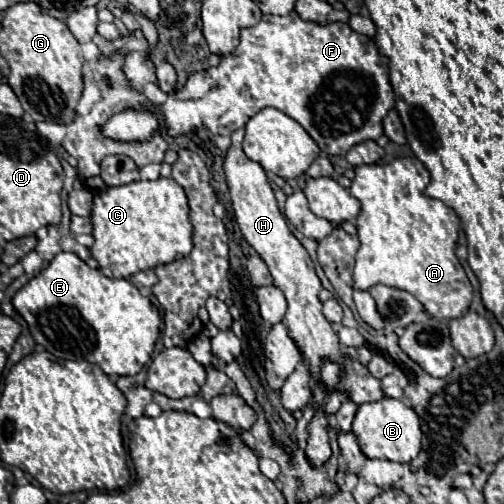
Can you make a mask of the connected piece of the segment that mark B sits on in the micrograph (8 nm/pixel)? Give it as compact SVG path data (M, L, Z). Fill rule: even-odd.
M391 397L359 405L357 415L353 419L353 435L357 437L361 451L369 459L389 459L397 463L409 463L411 459L415 459L417 453L421 451L421 437L423 437L417 413L403 401Z

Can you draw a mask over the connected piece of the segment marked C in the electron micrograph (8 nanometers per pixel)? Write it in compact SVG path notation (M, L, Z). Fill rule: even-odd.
M169 177L107 187L93 199L91 223L95 243L89 249L91 257L97 259L101 269L109 269L119 279L129 279L133 273L187 257L193 247L193 227L187 213L185 191Z

